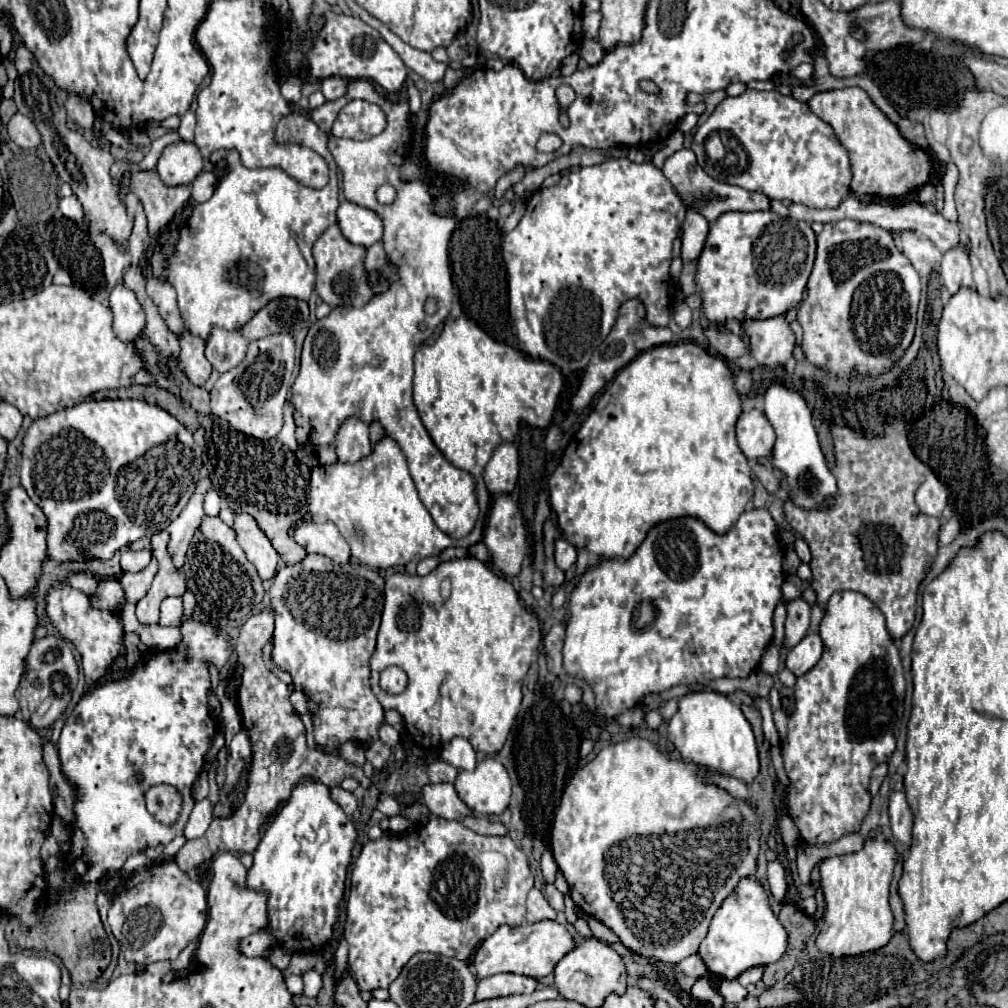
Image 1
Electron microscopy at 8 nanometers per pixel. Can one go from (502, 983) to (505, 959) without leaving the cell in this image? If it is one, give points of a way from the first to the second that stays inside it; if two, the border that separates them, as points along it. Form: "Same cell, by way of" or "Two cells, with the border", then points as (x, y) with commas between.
Two cells, with the border (477, 979), (494, 976), (494, 974), (512, 973), (519, 974), (520, 976), (530, 976), (530, 978), (535, 978), (537, 981), (541, 982)

